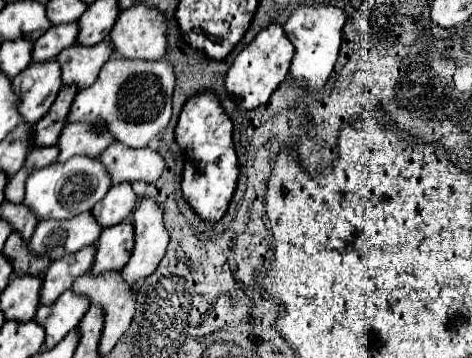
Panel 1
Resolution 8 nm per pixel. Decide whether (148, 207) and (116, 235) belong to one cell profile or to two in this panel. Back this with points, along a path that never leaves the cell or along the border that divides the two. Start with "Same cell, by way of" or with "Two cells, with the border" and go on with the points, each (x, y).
Two cells, with the border (122, 271), (122, 269), (127, 265), (127, 262), (129, 262), (129, 260), (131, 259), (131, 254), (133, 253), (135, 247), (135, 227), (132, 222)

